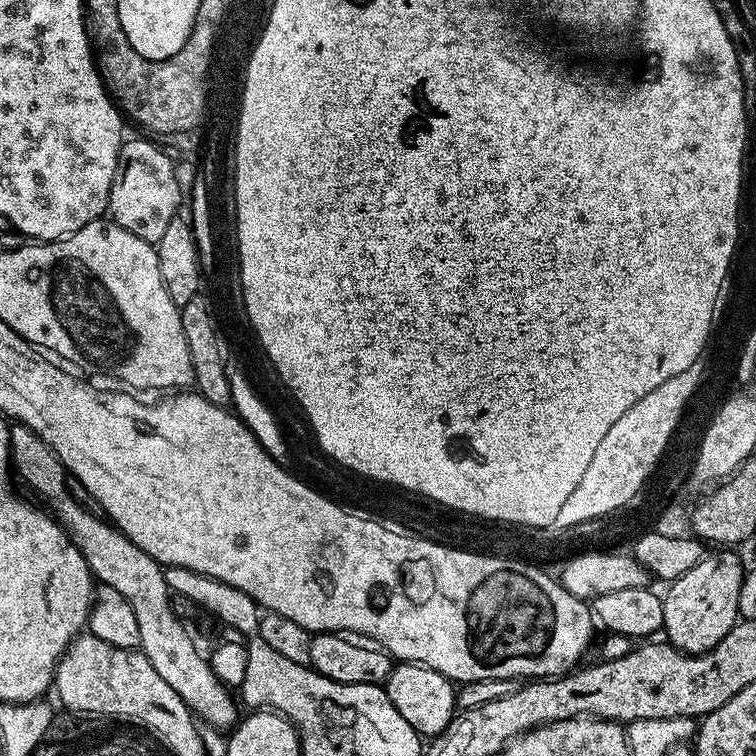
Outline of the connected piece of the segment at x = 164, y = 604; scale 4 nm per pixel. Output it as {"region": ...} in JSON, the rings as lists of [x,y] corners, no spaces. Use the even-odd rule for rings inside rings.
{"region":[[[13,423],[10,428],[10,450],[15,475],[19,479],[21,476],[45,500],[43,503],[60,521],[72,545],[80,551],[82,558],[86,558],[93,577],[100,584],[110,586],[110,590],[118,590],[118,594],[130,602],[130,610],[134,610],[134,618],[138,618],[139,651],[144,653],[150,666],[154,666],[162,678],[166,678],[166,683],[197,717],[204,718],[205,725],[221,730],[231,729],[238,720],[237,697],[216,677],[211,663],[205,657],[204,660],[200,657],[191,634],[176,617],[172,609],[174,593],[167,586],[162,565],[150,558],[146,550],[134,546],[130,538],[102,519],[91,507],[72,496],[67,486],[69,475],[64,471],[64,463],[54,454],[54,450],[50,450],[50,446],[46,446],[46,442],[42,442],[42,438],[38,438],[38,434],[34,434],[34,430],[25,424]]]}

